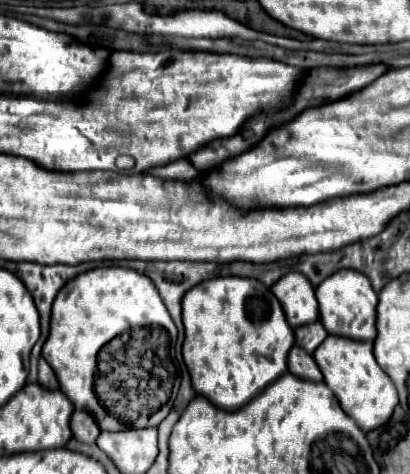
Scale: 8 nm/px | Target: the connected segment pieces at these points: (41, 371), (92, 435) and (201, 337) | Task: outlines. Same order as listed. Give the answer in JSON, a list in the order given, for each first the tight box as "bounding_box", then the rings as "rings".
[{"bounding_box":[38,359,58,389],"rings":[[[40,359],[40,365],[38,365],[38,383],[46,385],[48,389],[56,389],[58,387],[56,373],[52,371],[52,367],[44,359]]]},{"bounding_box":[70,411,100,443],"rings":[[[76,411],[72,421],[70,421],[70,427],[72,427],[74,437],[82,443],[94,443],[98,433],[100,433],[100,427],[98,427],[96,419],[86,411]]]},{"bounding_box":[182,277,294,411],"rings":[[[216,277],[192,287],[182,299],[182,319],[186,339],[182,347],[184,363],[192,377],[192,387],[220,409],[234,411],[252,401],[266,385],[276,381],[286,369],[288,351],[294,345],[294,331],[286,321],[280,301],[256,279],[248,277]]]}]

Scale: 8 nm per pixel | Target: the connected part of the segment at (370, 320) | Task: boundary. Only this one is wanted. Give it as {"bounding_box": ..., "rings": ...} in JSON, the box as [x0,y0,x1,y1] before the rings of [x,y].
{"bounding_box":[316,269,378,341],"rings":[[[340,269],[334,275],[326,277],[326,281],[316,287],[316,293],[320,303],[320,321],[326,325],[328,333],[360,341],[372,341],[376,337],[378,295],[374,293],[370,279],[364,273],[358,273],[354,269]]]}

